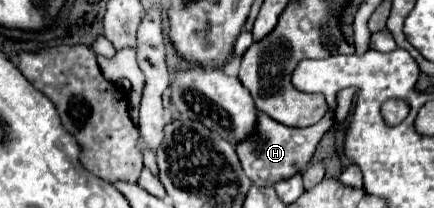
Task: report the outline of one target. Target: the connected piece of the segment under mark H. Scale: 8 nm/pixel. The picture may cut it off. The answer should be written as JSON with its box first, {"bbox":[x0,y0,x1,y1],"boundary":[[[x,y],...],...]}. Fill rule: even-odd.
{"bbox":[236,108,334,186],"boundary":[[[328,108],[328,112],[322,116],[322,120],[318,124],[314,124],[310,128],[300,128],[300,130],[284,126],[284,124],[260,114],[256,134],[250,140],[238,144],[238,148],[236,148],[236,154],[244,168],[244,174],[248,174],[248,178],[252,180],[254,186],[274,186],[276,182],[302,172],[312,162],[318,142],[322,140],[326,130],[332,128],[332,124],[334,124],[332,108]],[[262,174],[268,174],[268,178],[264,178]]]}

